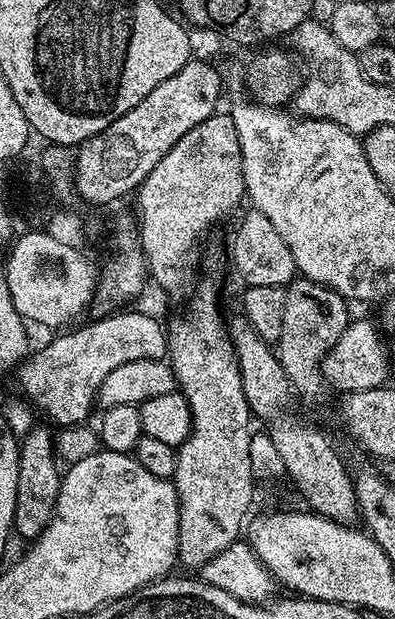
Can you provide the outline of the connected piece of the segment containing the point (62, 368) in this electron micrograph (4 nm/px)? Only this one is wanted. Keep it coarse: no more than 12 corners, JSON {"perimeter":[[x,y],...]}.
{"perimeter":[[143,312],[100,315],[17,369],[22,395],[82,425],[117,366],[168,355]]}

